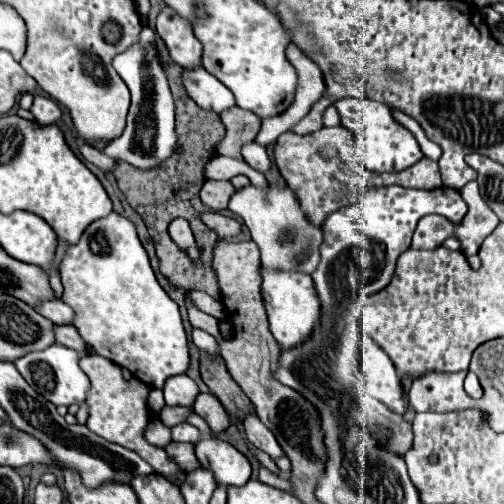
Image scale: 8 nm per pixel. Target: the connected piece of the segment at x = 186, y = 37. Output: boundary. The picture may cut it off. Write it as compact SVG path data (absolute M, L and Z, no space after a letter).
M165 6L157 16L157 34L169 48L173 62L183 68L195 68L201 62L201 42L195 38L191 22Z

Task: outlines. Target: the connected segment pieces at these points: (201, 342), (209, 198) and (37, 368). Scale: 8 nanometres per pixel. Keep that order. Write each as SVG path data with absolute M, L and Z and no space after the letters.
M193 328L191 340L193 340L193 344L195 344L199 350L205 350L205 352L209 352L209 354L219 354L219 348L217 348L215 338L213 338L211 334L207 334L205 330Z
M205 182L201 188L201 200L207 206L215 206L215 202L227 202L233 192L235 188L231 182Z
M51 344L45 350L29 352L27 356L21 356L15 362L19 374L27 380L29 386L33 386L41 396L45 396L55 406L71 406L81 404L87 398L89 392L89 378L79 368L79 354L71 348L63 348L61 344Z

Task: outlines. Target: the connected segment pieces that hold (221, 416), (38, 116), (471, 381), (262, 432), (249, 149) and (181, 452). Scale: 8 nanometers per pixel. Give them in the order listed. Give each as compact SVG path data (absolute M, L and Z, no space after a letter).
M199 394L197 400L195 400L193 410L209 424L213 436L219 436L231 424L229 414L225 412L223 404L213 394Z
M35 96L35 102L31 106L31 114L39 124L55 124L61 118L61 108L57 106L55 100L47 96Z
M469 372L467 378L465 378L465 392L471 398L477 398L477 400L483 396L483 388L481 388L481 384L479 384L479 380L477 380L477 376L473 372Z
M247 414L243 426L245 426L247 440L249 440L255 448L267 452L271 458L283 456L283 450L281 450L281 446L277 444L275 436L273 436L273 434L269 432L269 428L259 420L257 414Z
M255 142L243 144L241 156L249 166L253 166L255 170L259 170L263 174L271 168L271 160L269 160L269 156L267 156L267 152L265 152L265 148L261 144L255 144Z
M171 442L171 444L165 446L165 452L171 456L171 460L175 460L179 464L179 470L183 470L183 472L193 472L193 470L199 468L193 444L175 444L175 442Z

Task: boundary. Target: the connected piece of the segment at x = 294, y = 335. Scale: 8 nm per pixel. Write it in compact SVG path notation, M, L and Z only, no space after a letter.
M261 268L261 294L263 294L263 304L267 310L269 318L269 328L283 348L293 348L299 342L307 340L307 336L315 330L315 324L319 322L319 312L321 304L313 286L313 280L309 274L303 272L283 272L283 270L269 270Z

